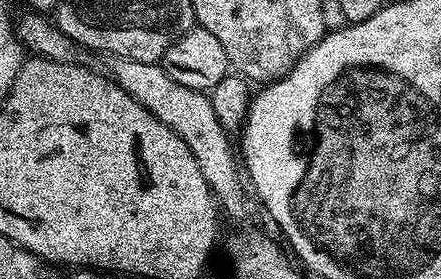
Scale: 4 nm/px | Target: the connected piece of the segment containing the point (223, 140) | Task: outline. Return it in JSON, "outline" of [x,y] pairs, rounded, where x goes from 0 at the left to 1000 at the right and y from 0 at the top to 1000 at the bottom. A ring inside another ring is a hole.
{"outline":[[[259,208],[254,226],[252,269],[265,287],[265,301],[297,351],[315,362],[315,376],[324,376],[345,412],[361,419],[361,434],[370,434],[379,462],[415,491],[424,534],[442,548],[451,577],[451,606],[469,649],[474,681],[483,688],[499,753],[508,767],[512,756],[528,785],[551,781],[562,763],[569,728],[551,685],[542,638],[542,584],[533,566],[531,538],[528,548],[524,541],[515,498],[517,473],[499,448],[481,391],[476,344],[460,326],[424,319],[424,305],[406,305],[406,290],[388,290],[388,276],[379,276],[363,222],[336,226],[333,219]],[[528,556],[533,573],[528,573]]]}

